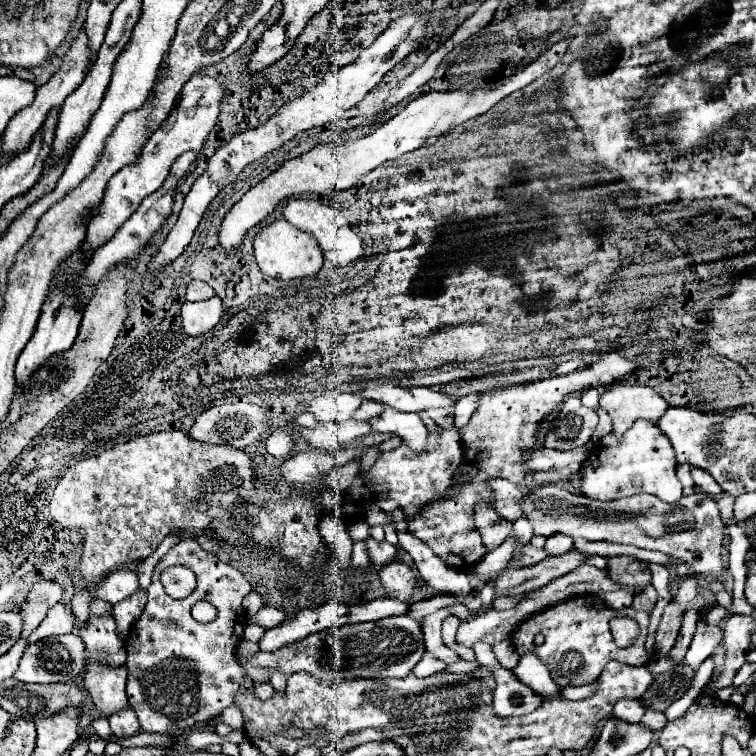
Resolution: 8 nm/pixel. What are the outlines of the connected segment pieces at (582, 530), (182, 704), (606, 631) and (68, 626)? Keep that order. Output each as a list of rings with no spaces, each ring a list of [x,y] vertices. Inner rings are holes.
[[[562,485],[538,489],[526,497],[524,517],[532,521],[534,533],[550,537],[564,533],[570,537],[584,537],[590,541],[626,543],[648,551],[660,551],[672,559],[692,563],[692,575],[724,575],[726,563],[722,561],[722,519],[716,501],[706,493],[684,495],[676,505],[668,505],[654,495],[640,493],[626,499],[596,501],[584,495],[572,495]]]
[[[194,539],[180,541],[158,561],[152,585],[148,587],[146,609],[124,641],[128,653],[128,701],[144,731],[178,735],[176,731],[186,731],[188,727],[214,719],[232,705],[244,675],[234,653],[246,625],[242,599],[250,591],[250,583],[238,569],[206,553]],[[172,565],[186,565],[198,577],[198,587],[182,601],[166,595],[160,583],[162,569]],[[206,599],[216,607],[218,615],[210,623],[198,623],[190,615],[190,609],[196,601]]]
[[[568,599],[564,603],[558,603],[556,607],[544,609],[540,615],[534,615],[532,619],[526,619],[520,625],[520,629],[514,633],[512,643],[520,655],[536,649],[538,657],[546,665],[556,665],[552,669],[552,679],[558,685],[588,685],[600,677],[600,673],[608,661],[620,661],[620,663],[636,665],[636,667],[646,665],[650,661],[650,657],[646,655],[646,647],[644,647],[646,637],[648,637],[648,625],[650,625],[650,613],[636,611],[632,607],[614,611],[614,609],[606,607],[602,601],[588,603],[584,599]],[[616,615],[628,615],[634,621],[638,621],[640,637],[636,639],[636,645],[632,645],[628,649],[616,647],[610,627],[608,627],[608,621]],[[538,633],[544,637],[544,643],[540,647],[534,645],[534,637]]]
[[[56,603],[50,611],[48,611],[48,615],[46,615],[46,619],[40,623],[40,627],[32,633],[32,637],[30,637],[30,641],[28,643],[36,643],[38,639],[44,639],[44,637],[50,637],[50,635],[62,635],[62,633],[74,633],[74,629],[76,629],[76,625],[74,625],[74,621],[76,619],[72,619],[72,609],[70,609],[70,605],[68,603]]]

